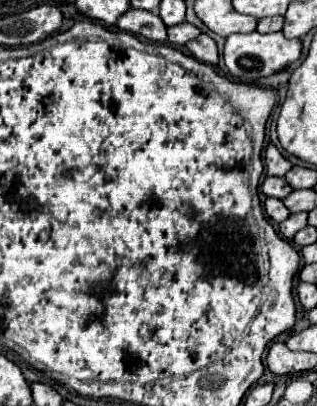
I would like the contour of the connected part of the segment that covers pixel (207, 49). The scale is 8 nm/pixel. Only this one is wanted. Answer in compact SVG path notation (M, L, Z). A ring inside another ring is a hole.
M204 33L198 35L194 41L186 43L186 49L192 53L192 57L196 57L202 63L208 63L208 65L216 65L218 63L216 43L214 43L212 37L208 37Z

